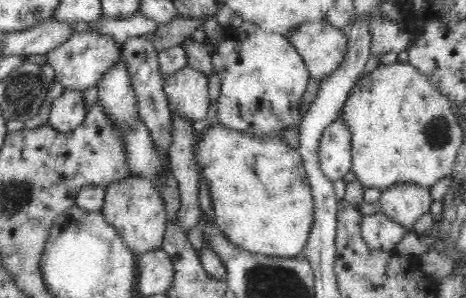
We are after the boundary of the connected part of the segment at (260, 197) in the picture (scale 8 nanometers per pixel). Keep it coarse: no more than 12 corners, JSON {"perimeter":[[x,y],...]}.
{"perimeter":[[219,122],[194,149],[213,221],[245,252],[301,256],[301,155]]}

